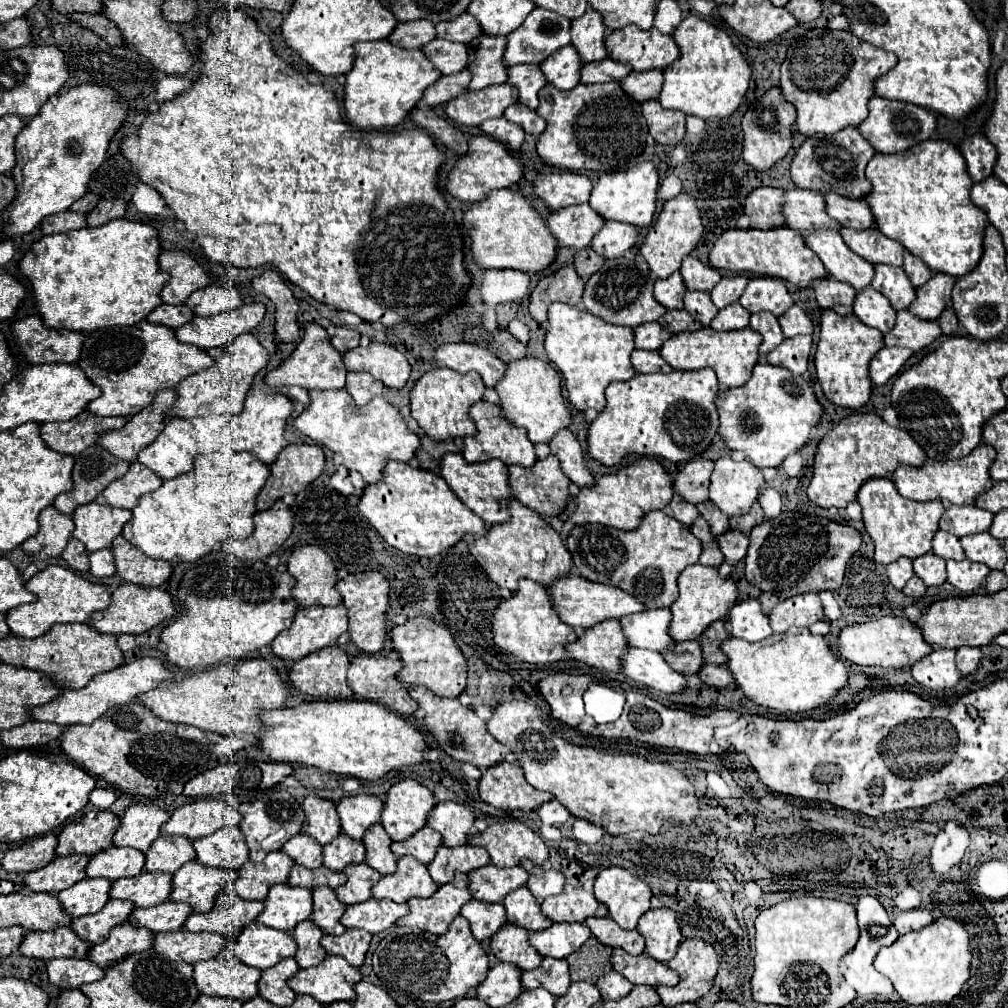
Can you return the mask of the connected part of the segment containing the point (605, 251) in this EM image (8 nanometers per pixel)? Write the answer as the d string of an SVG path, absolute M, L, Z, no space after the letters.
M605 221L605 225L593 237L591 249L605 259L615 259L625 255L635 243L637 243L637 227L619 221Z

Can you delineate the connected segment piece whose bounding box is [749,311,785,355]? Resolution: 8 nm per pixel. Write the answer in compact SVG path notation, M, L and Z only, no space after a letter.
M761 311L761 313L751 315L751 325L749 327L753 331L761 333L761 337L763 337L763 343L759 345L761 355L767 355L771 349L775 349L785 339L783 333L781 333L781 327L777 323L777 317L773 313Z

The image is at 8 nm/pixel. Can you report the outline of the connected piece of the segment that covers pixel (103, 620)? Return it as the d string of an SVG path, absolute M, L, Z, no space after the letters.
M123 583L121 587L117 587L111 595L111 605L99 613L91 615L91 621L87 621L87 625L91 625L95 631L99 633L109 633L109 635L121 635L121 633L131 633L131 635L139 635L149 631L151 627L159 625L163 619L171 617L175 613L173 601L169 597L167 591L157 589L157 587L139 587L133 583Z

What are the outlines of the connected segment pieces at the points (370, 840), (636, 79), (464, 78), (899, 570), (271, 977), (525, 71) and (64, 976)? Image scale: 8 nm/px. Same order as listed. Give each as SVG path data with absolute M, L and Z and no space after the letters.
M379 823L371 825L371 829L367 829L367 833L363 837L363 845L367 849L365 863L369 867L377 869L381 875L389 875L389 873L395 871L397 859L389 849L391 839L389 839L389 835L385 833L385 829Z
M653 69L653 71L631 71L623 81L621 87L627 95L631 95L637 101L647 101L647 99L657 99L659 91L663 87L663 71Z
M467 69L459 71L457 75L443 75L439 81L435 81L435 85L431 85L431 89L427 89L427 93L423 93L423 103L433 107L451 101L467 89L469 81L471 73Z
M899 557L899 561L885 565L885 569L887 569L887 577L895 589L901 589L909 581L909 577L913 575L911 559L907 559L907 557Z
M293 957L279 961L279 965L273 965L271 969L265 969L259 979L259 995L273 1005L285 1007L295 1001L295 993L287 987L287 979L295 975L299 965Z
M515 65L507 69L507 83L517 87L519 91L519 103L527 105L529 109L537 109L539 89L547 83L539 65Z
M51 959L47 961L47 973L49 981L61 989L77 989L83 983L93 983L103 977L103 969L93 965L89 959Z

